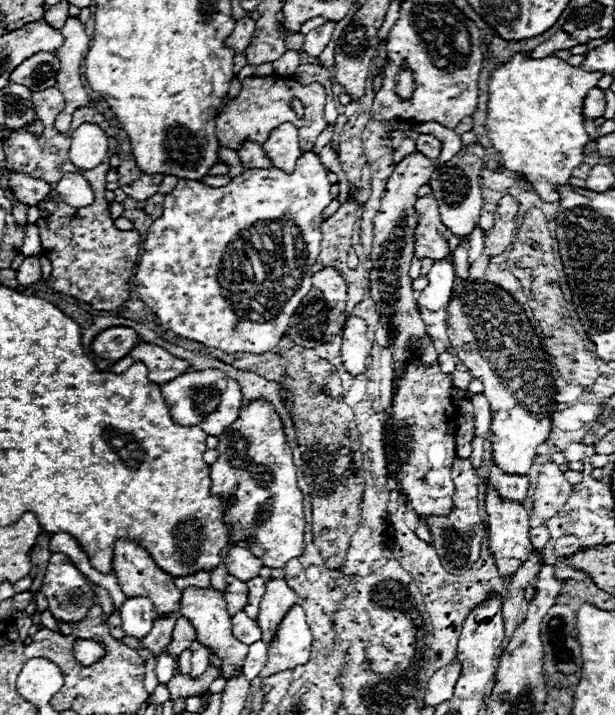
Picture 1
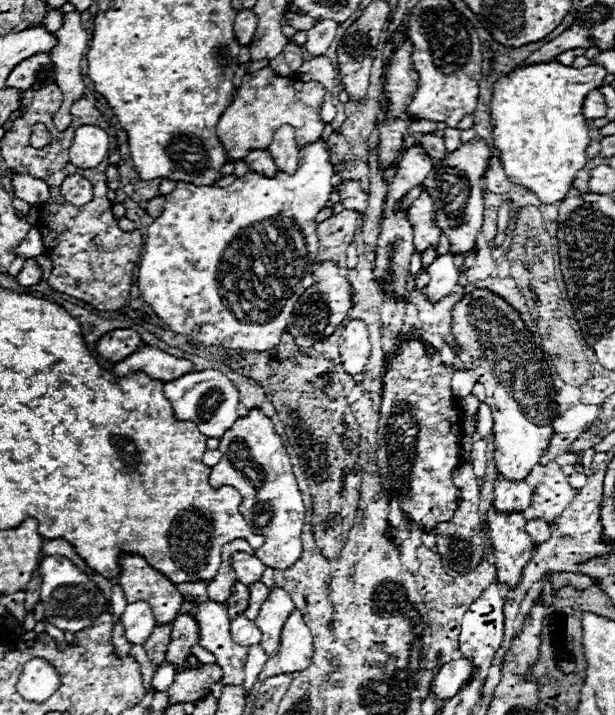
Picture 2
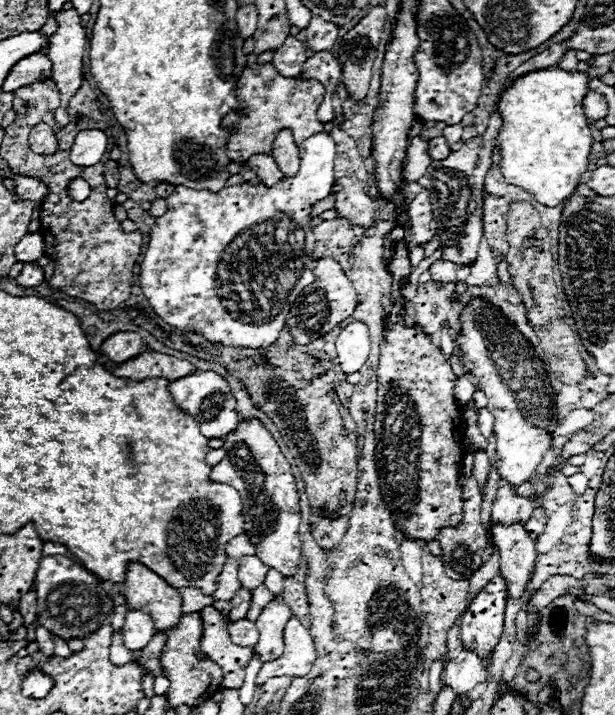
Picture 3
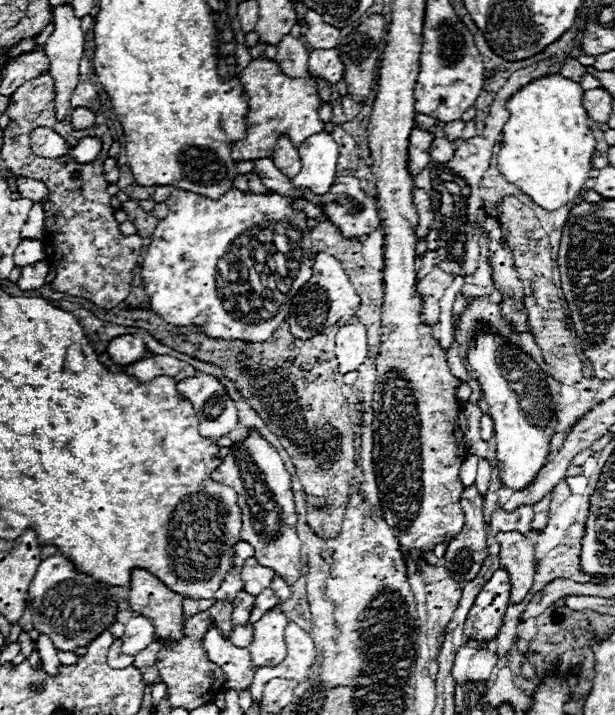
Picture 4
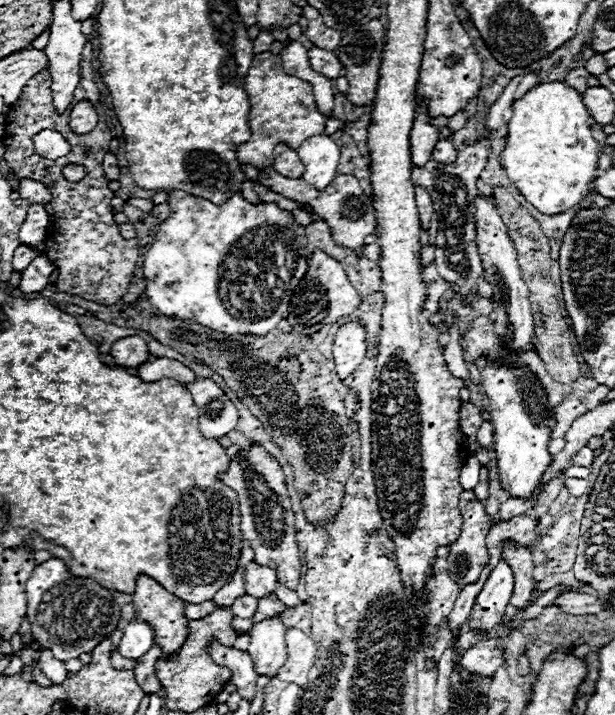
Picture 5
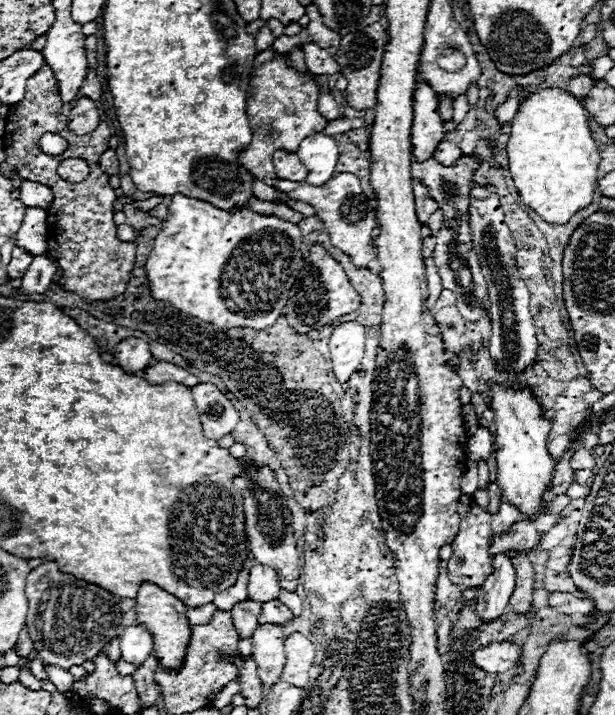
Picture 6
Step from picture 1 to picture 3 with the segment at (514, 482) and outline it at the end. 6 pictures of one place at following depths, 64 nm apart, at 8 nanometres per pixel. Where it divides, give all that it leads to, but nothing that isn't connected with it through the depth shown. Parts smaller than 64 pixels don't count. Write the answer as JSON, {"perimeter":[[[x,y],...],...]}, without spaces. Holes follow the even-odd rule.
{"perimeter":[[[506,484],[498,488],[498,494],[492,506],[492,520],[494,522],[498,520],[502,524],[512,524],[514,520],[526,524],[526,520],[532,516],[532,510],[534,510],[532,500],[518,496],[516,488]]]}

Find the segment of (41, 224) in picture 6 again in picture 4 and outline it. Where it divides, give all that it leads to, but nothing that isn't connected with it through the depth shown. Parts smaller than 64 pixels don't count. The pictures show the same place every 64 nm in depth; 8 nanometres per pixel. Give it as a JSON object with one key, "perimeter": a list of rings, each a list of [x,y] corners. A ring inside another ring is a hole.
{"perimeter":[[[36,202],[28,214],[28,222],[22,228],[22,238],[44,238],[44,210],[42,204]]]}

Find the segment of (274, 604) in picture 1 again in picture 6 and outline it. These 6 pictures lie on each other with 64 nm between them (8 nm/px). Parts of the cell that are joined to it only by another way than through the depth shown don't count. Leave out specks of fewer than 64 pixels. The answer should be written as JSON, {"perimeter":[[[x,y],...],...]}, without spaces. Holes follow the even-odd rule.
{"perimeter":[[[260,624],[252,634],[252,658],[258,664],[258,676],[264,686],[280,680],[286,662],[284,638],[286,634],[278,624]]]}

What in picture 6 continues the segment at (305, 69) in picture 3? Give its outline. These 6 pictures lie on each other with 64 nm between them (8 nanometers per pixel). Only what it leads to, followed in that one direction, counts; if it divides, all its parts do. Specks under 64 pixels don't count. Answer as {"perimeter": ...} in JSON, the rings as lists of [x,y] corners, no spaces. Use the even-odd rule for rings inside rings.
{"perimeter":[[[306,44],[304,46],[304,54],[306,54],[306,66],[312,74],[324,74],[324,76],[332,76],[336,72],[340,72],[338,62],[326,54],[326,50],[318,48],[316,44]]]}

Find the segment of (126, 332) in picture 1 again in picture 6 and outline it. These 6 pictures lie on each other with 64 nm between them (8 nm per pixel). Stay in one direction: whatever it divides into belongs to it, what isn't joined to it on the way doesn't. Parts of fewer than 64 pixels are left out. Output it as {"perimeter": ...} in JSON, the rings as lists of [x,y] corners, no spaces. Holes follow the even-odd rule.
{"perimeter":[[[140,338],[122,340],[120,344],[116,344],[116,348],[112,348],[112,356],[114,356],[114,364],[128,374],[140,372],[154,362],[154,356],[148,350],[148,344]]]}

